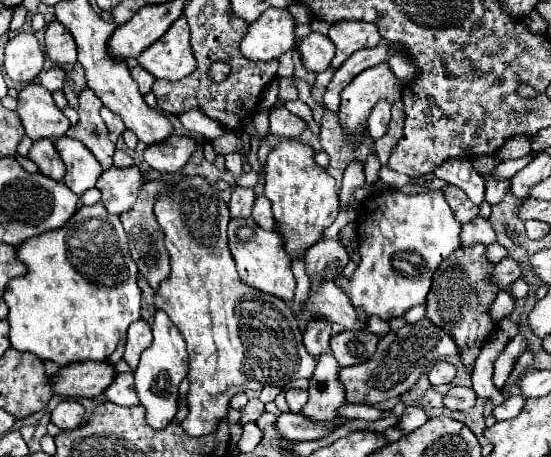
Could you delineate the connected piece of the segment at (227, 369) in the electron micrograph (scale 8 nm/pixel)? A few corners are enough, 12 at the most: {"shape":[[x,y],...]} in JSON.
{"shape":[[204,177],[154,207],[156,307],[188,345],[190,437],[310,379],[290,305],[240,281]]}

